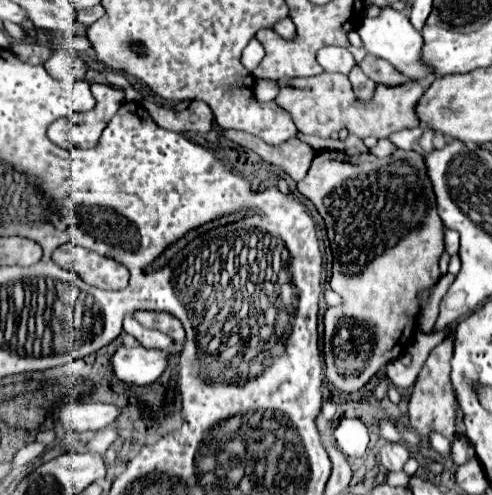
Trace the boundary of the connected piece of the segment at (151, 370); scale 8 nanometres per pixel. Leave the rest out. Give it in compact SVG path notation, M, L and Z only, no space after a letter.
M142 345L120 347L112 357L114 375L130 385L150 385L168 367L168 349L148 349Z

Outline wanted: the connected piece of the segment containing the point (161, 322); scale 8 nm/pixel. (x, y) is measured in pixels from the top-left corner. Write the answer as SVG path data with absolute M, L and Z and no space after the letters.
M136 311L134 317L144 327L152 327L152 329L164 331L174 341L182 341L184 339L182 323L174 315L170 315L170 313L162 313L162 311Z

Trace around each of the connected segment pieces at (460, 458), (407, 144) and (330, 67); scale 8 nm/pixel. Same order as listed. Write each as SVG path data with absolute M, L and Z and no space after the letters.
M456 435L454 439L452 439L452 447L450 447L450 459L456 463L456 465L462 465L462 463L466 463L468 459L472 459L476 453L472 451L472 445L468 443L468 439L466 437L460 437L460 435Z
M420 127L402 129L402 131L398 131L398 133L392 133L392 135L388 137L388 141L390 141L392 145L396 145L396 147L402 147L402 149L414 149L420 133L422 133Z
M324 47L324 49L318 51L316 61L320 63L320 67L324 71L342 73L342 75L348 75L350 69L356 65L352 53L344 47Z

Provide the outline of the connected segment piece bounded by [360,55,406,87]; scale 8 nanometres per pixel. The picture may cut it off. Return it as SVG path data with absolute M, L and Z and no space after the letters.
M366 55L364 61L360 63L360 67L372 81L382 83L382 85L394 87L394 85L400 85L406 81L406 79L402 79L402 75L394 67L384 63L384 59L376 59L374 55Z

